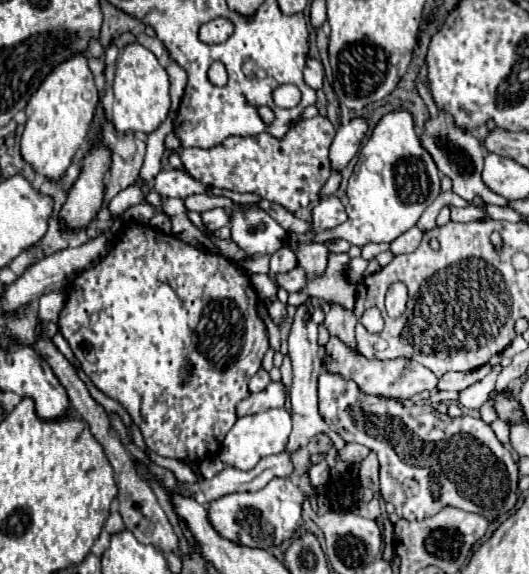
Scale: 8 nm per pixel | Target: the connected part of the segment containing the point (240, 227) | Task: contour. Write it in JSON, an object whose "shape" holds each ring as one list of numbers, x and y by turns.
{"shape":[[230,212,232,240,250,256,274,254,286,242,286,230,266,212]]}

